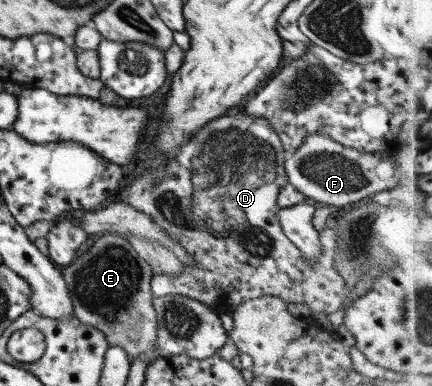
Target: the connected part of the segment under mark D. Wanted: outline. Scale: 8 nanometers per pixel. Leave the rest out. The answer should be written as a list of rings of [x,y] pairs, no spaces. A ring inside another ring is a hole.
[[[238,112],[235,115],[230,116],[218,116],[212,121],[206,123],[204,127],[200,129],[190,137],[190,141],[186,141],[186,145],[178,147],[178,153],[170,159],[166,159],[164,167],[158,169],[158,171],[143,171],[142,174],[136,176],[124,191],[120,193],[118,198],[120,201],[132,206],[132,208],[142,212],[143,215],[150,217],[161,228],[161,231],[165,232],[169,238],[176,241],[181,247],[185,248],[185,251],[189,252],[189,255],[193,256],[193,259],[197,261],[194,269],[188,269],[183,265],[182,271],[176,276],[166,275],[153,275],[149,282],[151,295],[153,298],[161,297],[164,295],[180,295],[195,300],[196,302],[204,303],[208,305],[218,316],[222,313],[230,314],[231,311],[240,302],[252,300],[261,296],[275,296],[282,301],[288,303],[306,303],[310,308],[309,315],[311,317],[318,317],[318,315],[330,315],[334,313],[340,304],[343,302],[343,296],[347,292],[347,287],[343,283],[343,277],[339,275],[333,267],[333,254],[338,251],[336,248],[336,234],[329,228],[329,224],[320,233],[318,233],[318,239],[322,247],[322,254],[320,258],[314,264],[308,264],[301,257],[301,254],[295,249],[294,245],[284,236],[282,229],[280,228],[279,221],[276,218],[276,211],[279,207],[276,205],[276,197],[278,197],[278,191],[280,187],[288,184],[288,178],[286,178],[285,169],[283,166],[286,158],[284,153],[284,147],[280,138],[276,135],[276,132],[272,130],[270,123],[262,118],[254,118],[250,114],[244,114],[244,112]]]

